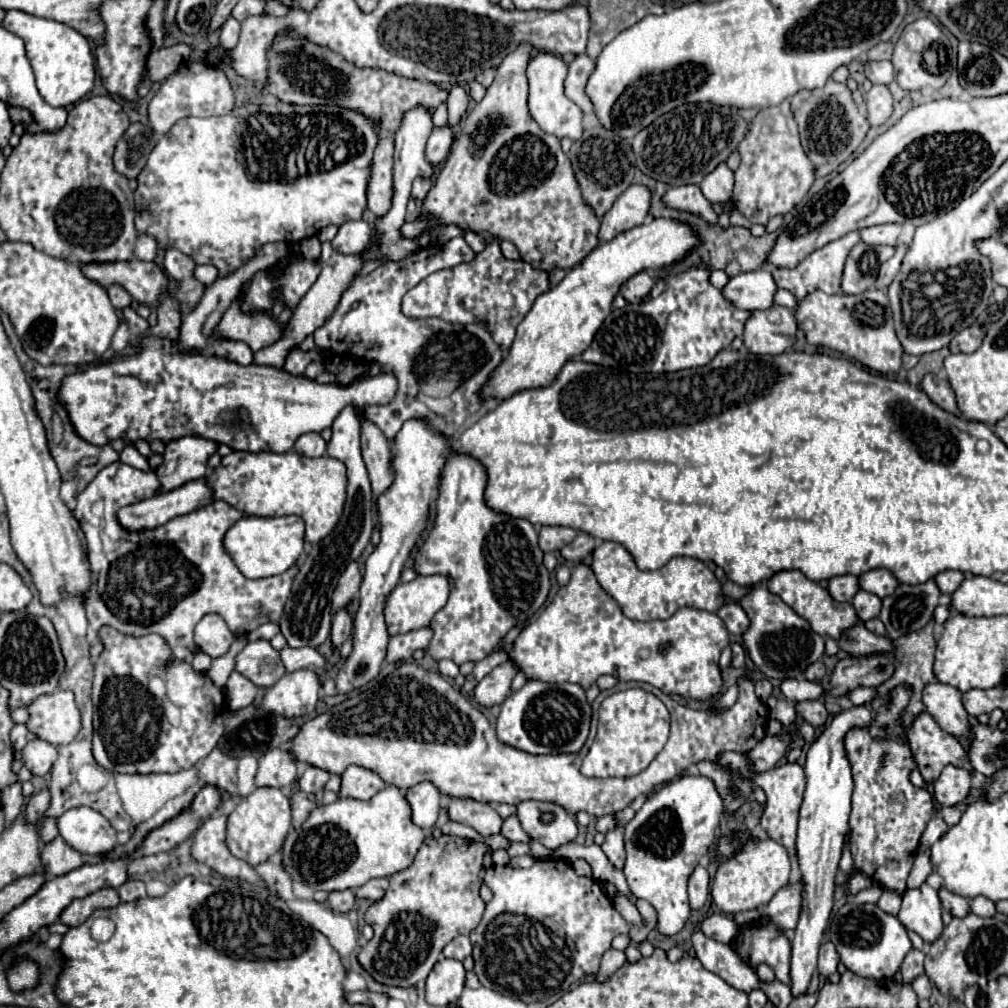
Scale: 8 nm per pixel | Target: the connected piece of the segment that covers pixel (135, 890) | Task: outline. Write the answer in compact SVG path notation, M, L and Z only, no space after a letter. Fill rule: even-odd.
M127 880L117 892L121 896L121 902L133 902L133 900L139 900L139 898L147 896L143 880Z

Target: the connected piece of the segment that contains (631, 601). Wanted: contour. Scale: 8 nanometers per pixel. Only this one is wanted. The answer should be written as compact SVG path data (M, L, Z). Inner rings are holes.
M603 542L593 550L591 564L601 588L617 600L625 616L633 620L657 620L671 618L679 608L691 606L709 612L717 612L723 602L721 582L701 560L697 558L673 558L659 570L639 570L633 556L619 542Z

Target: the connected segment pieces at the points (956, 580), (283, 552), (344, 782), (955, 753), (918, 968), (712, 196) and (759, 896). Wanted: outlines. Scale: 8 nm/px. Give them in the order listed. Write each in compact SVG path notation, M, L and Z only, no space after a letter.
M945 570L945 572L939 572L933 580L937 582L937 586L943 594L951 594L957 590L957 584L961 584L961 580L965 580L965 574L957 572L957 570Z
M245 516L225 532L223 548L247 578L267 578L285 572L297 562L303 552L303 534L305 524L299 516Z
M347 766L341 774L339 798L371 800L381 788L385 788L385 782L373 770L361 766Z
M927 712L917 716L911 730L907 732L907 740L909 746L913 748L917 768L925 782L937 780L937 776L947 764L953 766L967 764L967 752L963 750L959 740L943 732Z
M911 950L905 956L905 960L901 964L901 976L903 976L905 984L911 984L917 976L923 974L923 958L925 958L925 954L919 950Z
M721 162L701 182L701 192L709 202L727 202L733 192L733 170Z
M749 838L743 842L737 854L719 864L711 886L713 902L723 914L735 914L741 910L753 910L765 906L773 898L773 894L789 882L789 872L791 872L791 860L781 844L777 844L771 838L765 840Z

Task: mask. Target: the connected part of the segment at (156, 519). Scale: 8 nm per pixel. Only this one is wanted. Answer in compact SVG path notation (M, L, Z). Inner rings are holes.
M193 480L177 490L155 494L153 498L123 506L117 510L117 522L129 532L153 530L185 512L191 512L209 502L205 480Z

